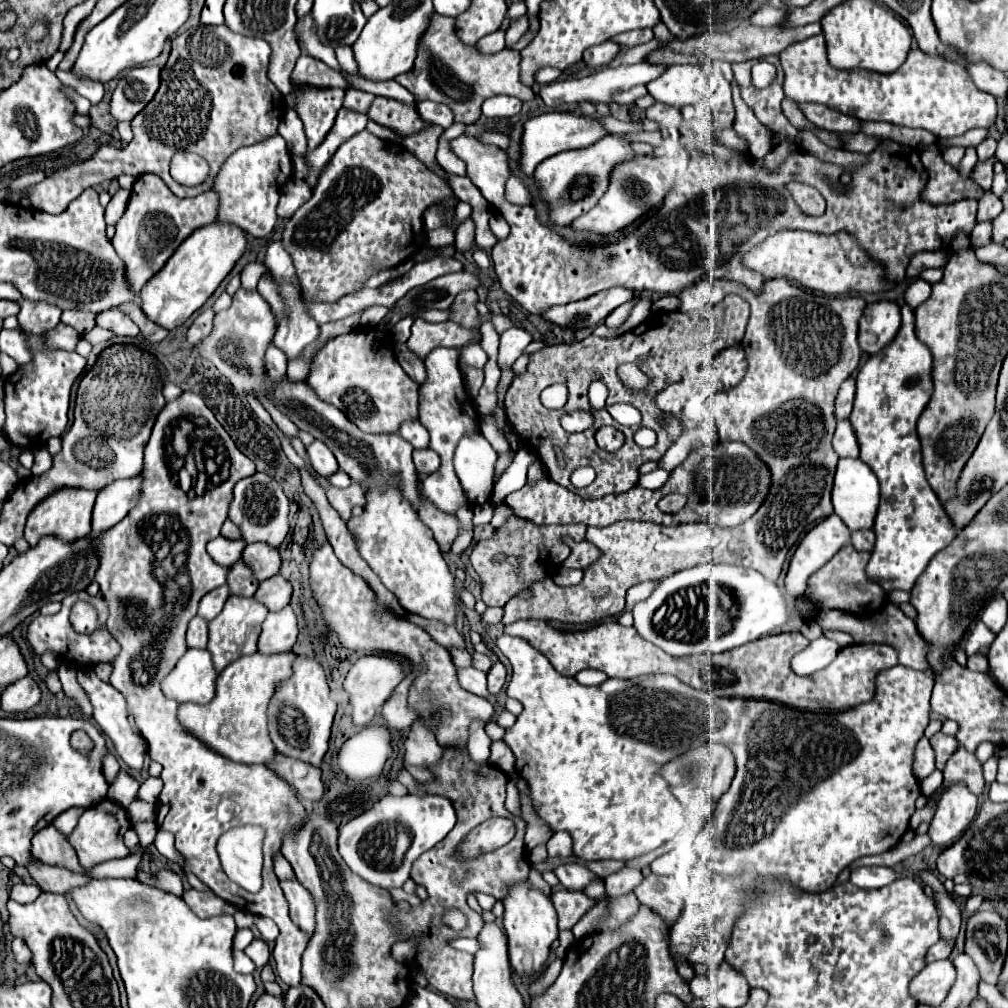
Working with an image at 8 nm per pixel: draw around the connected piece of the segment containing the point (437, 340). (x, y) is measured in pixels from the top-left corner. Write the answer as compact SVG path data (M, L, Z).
M415 319L411 337L407 341L407 347L419 357L427 357L427 349L437 349L437 347L449 347L457 349L463 347L467 341L475 337L473 331L459 327L453 321L447 323L427 323L423 319Z

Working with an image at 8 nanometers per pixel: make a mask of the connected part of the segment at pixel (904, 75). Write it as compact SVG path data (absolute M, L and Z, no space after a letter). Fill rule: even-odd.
M823 35L793 43L779 57L785 71L785 83L783 83L785 97L793 99L795 103L821 103L827 105L829 109L839 109L841 113L849 113L863 121L889 121L903 127L919 127L931 131L939 139L963 135L973 127L991 127L997 117L995 97L985 91L979 91L971 81L969 71L963 65L949 61L945 57L927 55L921 49L911 49L907 61L891 75L881 75L865 69L851 69L851 71L833 69L827 61Z

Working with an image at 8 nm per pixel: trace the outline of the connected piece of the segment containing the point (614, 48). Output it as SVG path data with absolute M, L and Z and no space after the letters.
M605 41L601 45L595 45L593 49L587 49L583 53L583 63L589 67L589 69L599 69L603 65L609 65L611 59L619 53L619 45L613 43L613 41Z

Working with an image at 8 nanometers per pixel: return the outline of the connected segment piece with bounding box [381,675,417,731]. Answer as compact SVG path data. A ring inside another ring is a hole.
M407 675L393 691L393 695L389 697L389 701L385 701L383 705L383 719L387 721L387 727L389 729L397 729L397 731L405 731L413 725L413 721L417 719L417 715L413 711L409 711L407 707L407 691L409 691L409 685L411 685L413 677Z

